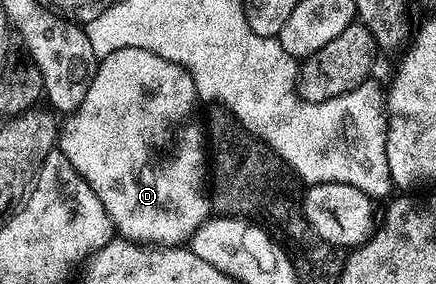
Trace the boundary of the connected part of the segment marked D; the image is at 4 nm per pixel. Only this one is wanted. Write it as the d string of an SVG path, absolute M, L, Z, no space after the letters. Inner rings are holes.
M124 48L115 50L104 57L97 65L91 86L87 90L87 98L68 117L69 120L59 128L59 150L75 166L77 173L91 186L91 190L103 202L103 210L113 220L113 227L124 239L136 240L138 244L150 246L181 246L192 241L195 230L211 216L211 200L207 195L207 137L203 131L202 121L197 120L199 101L195 82L191 74L175 62L167 62L167 58L159 58L159 54L151 54L151 50L142 48Z

